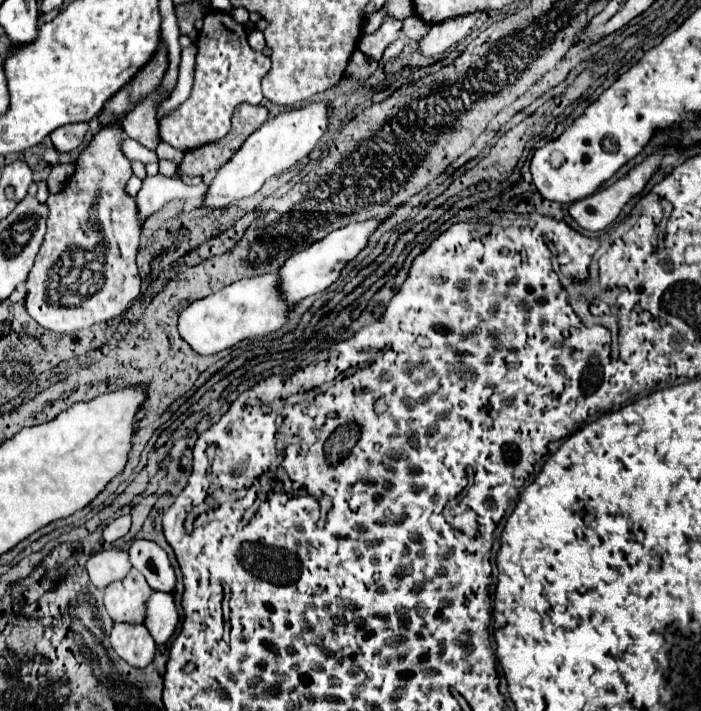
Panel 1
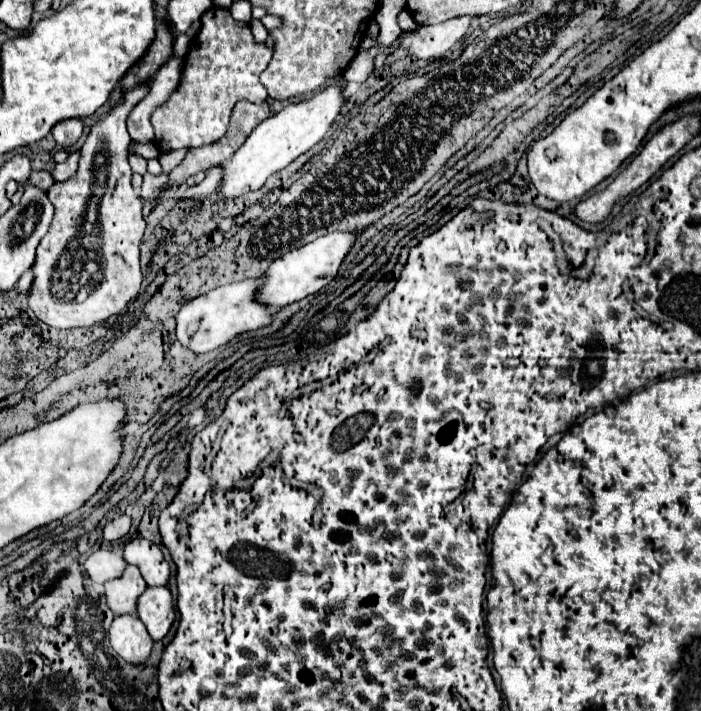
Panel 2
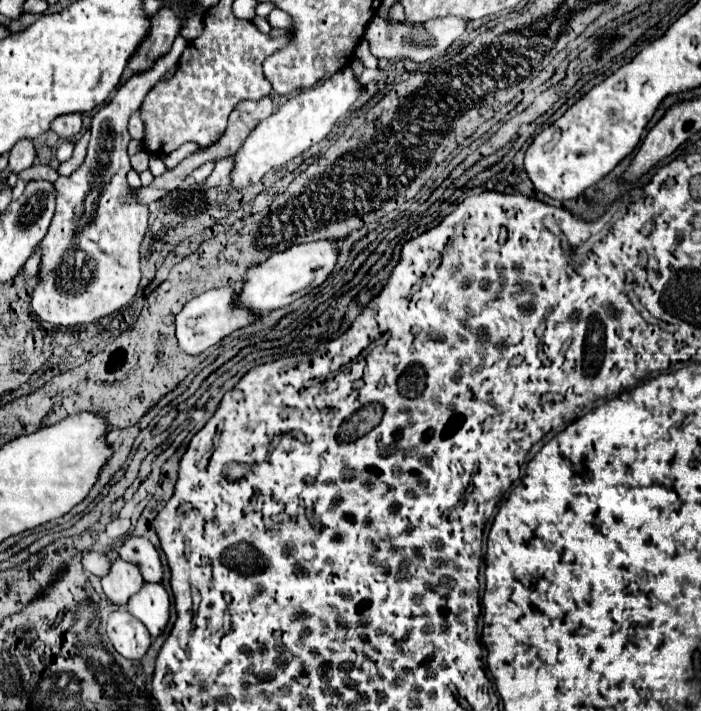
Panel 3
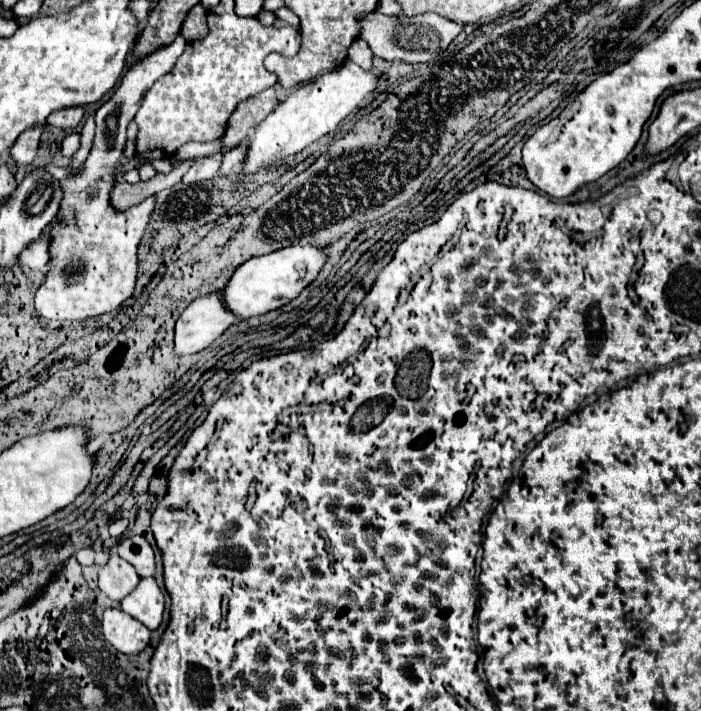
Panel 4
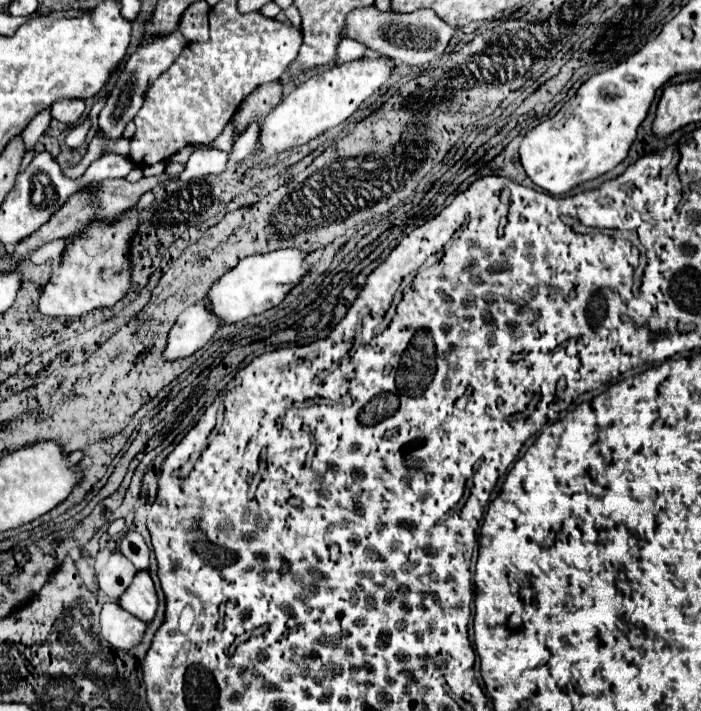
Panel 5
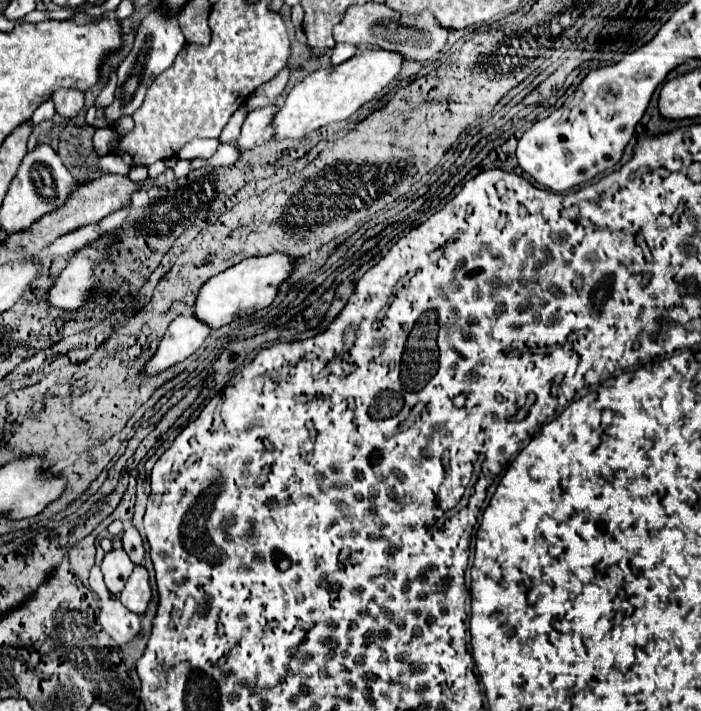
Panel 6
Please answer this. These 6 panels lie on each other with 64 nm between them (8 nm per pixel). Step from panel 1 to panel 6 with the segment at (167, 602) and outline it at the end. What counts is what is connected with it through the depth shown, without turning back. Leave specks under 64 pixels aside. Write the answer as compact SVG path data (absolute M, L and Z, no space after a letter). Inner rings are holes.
M136 564L124 590L120 592L120 602L128 610L132 610L136 614L144 614L150 596L152 596L152 590L150 590L150 582L148 582L148 570L142 564Z

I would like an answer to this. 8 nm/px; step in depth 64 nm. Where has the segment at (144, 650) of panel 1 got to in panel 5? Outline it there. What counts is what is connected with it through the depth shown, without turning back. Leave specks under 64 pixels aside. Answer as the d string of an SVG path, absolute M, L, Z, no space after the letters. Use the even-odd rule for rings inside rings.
M106 602L100 614L102 636L116 648L130 650L140 644L146 624L126 612L118 602Z

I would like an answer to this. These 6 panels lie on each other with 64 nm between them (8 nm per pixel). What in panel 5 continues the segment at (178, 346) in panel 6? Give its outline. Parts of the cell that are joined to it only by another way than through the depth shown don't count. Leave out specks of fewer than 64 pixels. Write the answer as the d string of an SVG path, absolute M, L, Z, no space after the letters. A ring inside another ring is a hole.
M206 300L194 304L192 308L186 308L168 334L162 358L166 362L174 362L192 356L216 334L218 328L220 320L216 320L206 310Z

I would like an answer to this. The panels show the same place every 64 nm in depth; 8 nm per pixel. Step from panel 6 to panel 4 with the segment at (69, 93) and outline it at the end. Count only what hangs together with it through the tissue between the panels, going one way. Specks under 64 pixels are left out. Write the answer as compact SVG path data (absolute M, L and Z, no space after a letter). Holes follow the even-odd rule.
M72 106L72 108L62 108L62 110L56 110L48 116L48 124L52 126L58 126L58 128L70 128L74 130L80 122L82 122L82 116L84 116L84 108L82 106Z

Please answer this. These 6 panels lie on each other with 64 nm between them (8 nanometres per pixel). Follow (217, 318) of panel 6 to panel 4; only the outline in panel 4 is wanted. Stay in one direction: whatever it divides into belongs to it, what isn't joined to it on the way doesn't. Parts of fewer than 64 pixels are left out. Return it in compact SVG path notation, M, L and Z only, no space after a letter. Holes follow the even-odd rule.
M296 246L294 250L276 250L266 256L256 256L240 264L220 290L222 304L238 318L252 318L276 310L294 300L322 270L324 250L312 246Z

